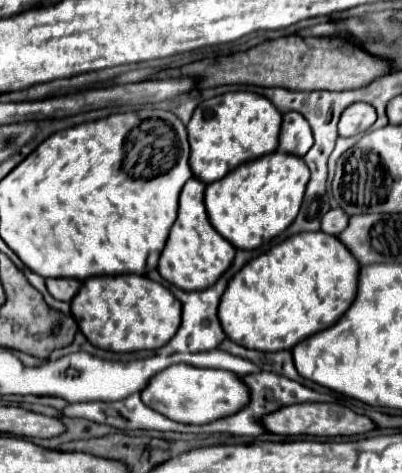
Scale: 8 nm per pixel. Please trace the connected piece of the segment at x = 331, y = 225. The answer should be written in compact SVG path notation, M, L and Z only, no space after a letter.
M340 208L330 210L322 218L322 232L326 232L326 234L338 236L346 226L348 226L348 214L344 214L344 210L340 210Z

